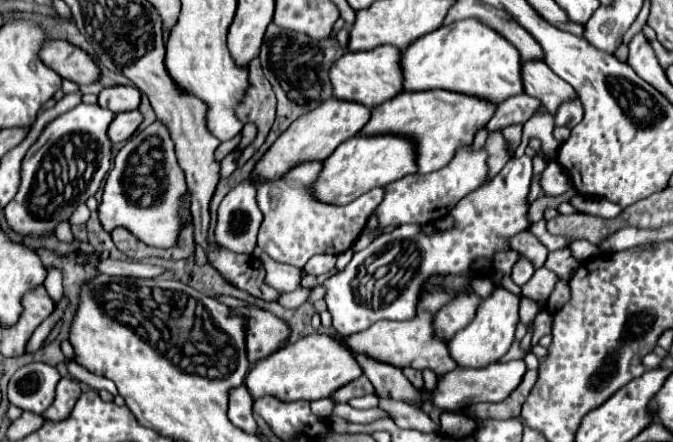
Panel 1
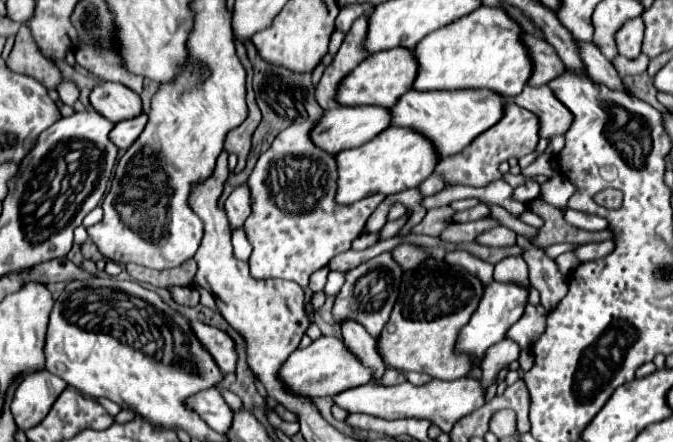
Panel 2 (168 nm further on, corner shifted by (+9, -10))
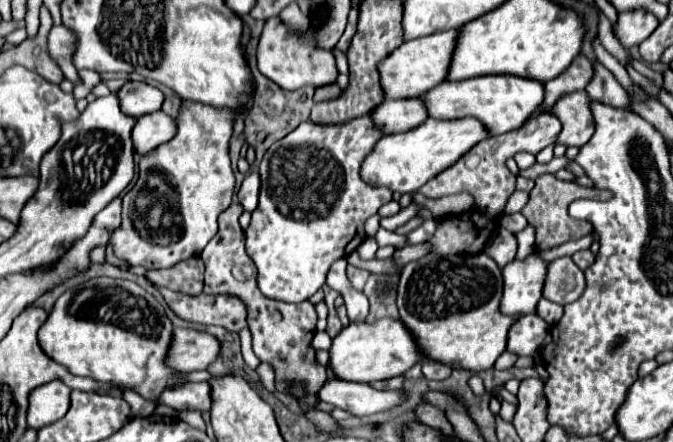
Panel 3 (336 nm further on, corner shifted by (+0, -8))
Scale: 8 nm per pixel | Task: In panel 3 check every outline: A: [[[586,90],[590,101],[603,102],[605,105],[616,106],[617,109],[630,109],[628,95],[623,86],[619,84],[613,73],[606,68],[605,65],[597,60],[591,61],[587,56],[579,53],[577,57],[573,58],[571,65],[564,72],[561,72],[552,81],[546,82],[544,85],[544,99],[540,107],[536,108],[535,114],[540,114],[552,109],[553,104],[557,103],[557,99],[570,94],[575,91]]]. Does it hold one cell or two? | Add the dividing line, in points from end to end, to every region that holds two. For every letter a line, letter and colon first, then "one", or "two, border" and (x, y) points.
A: two, border (592, 61), (592, 75), (585, 87), (586, 89)

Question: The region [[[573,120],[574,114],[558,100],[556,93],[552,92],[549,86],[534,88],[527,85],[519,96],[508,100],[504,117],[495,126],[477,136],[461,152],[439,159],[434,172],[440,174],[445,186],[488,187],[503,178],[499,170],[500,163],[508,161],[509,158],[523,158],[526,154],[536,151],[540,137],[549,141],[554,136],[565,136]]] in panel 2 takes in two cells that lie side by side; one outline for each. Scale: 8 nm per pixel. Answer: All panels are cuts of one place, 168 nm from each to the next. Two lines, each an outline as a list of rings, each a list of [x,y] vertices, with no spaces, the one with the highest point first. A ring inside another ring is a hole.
[[[527,85],[512,101],[538,116],[539,135],[547,141],[554,136],[565,136],[572,126],[574,114],[558,100],[556,93],[547,85],[538,88]]]
[[[508,100],[504,117],[495,126],[477,136],[461,152],[439,159],[434,172],[440,174],[445,186],[488,187],[491,183],[503,178],[499,170],[500,163],[508,161],[509,158],[523,158],[526,154],[536,151],[540,140],[539,129],[540,122],[536,114],[517,106],[512,100]]]

